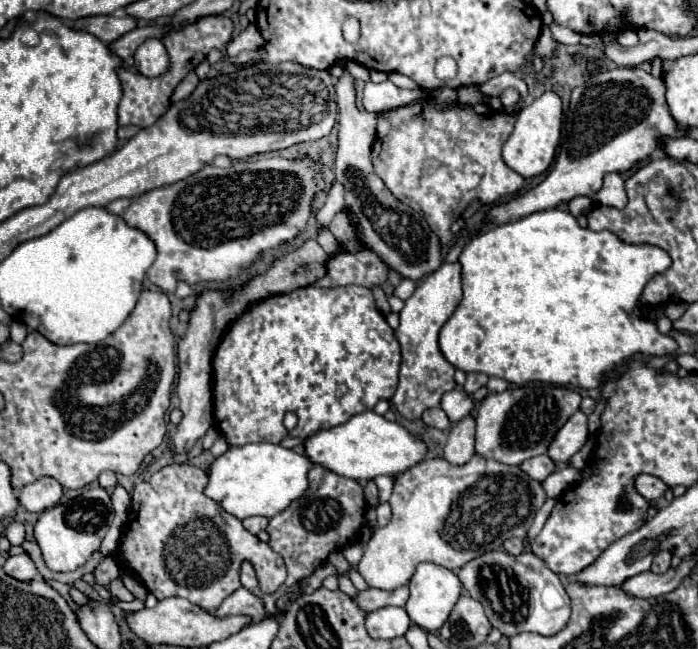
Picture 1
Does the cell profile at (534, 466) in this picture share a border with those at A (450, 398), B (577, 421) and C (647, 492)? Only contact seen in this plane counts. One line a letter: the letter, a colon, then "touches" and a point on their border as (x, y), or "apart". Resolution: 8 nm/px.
A: apart
B: touches (550, 458)
C: apart

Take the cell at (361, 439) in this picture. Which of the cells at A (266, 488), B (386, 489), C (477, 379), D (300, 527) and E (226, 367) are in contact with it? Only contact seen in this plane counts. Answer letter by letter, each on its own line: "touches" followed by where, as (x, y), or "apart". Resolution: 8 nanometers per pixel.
A: touches (308, 458)
B: touches (383, 474)
C: apart
D: touches (336, 473)
E: touches (339, 423)

